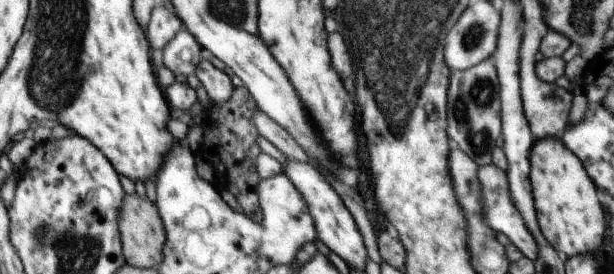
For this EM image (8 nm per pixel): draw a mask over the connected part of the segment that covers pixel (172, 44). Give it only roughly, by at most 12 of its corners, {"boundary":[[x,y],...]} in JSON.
{"boundary":[[185,29],[162,47],[162,64],[173,75],[194,73],[200,45]]}

